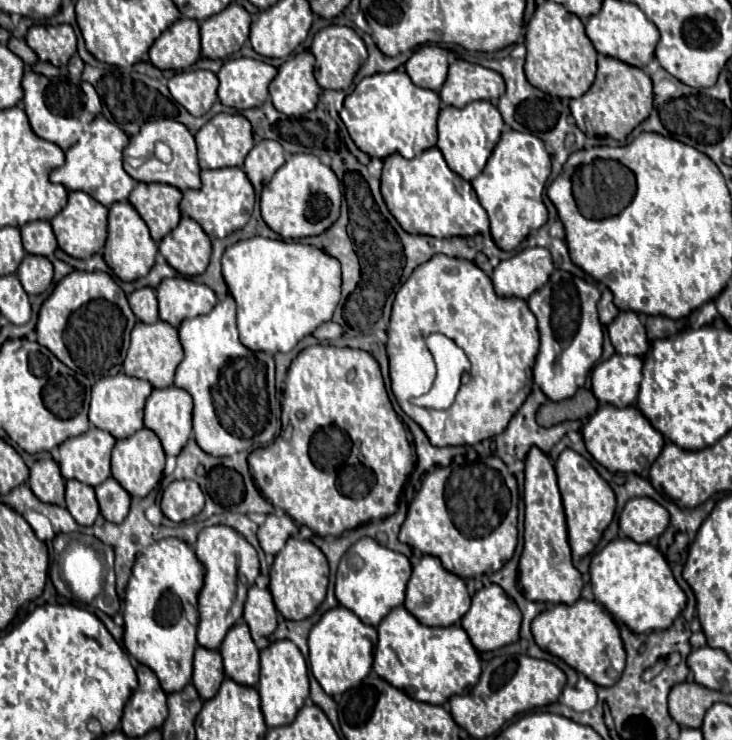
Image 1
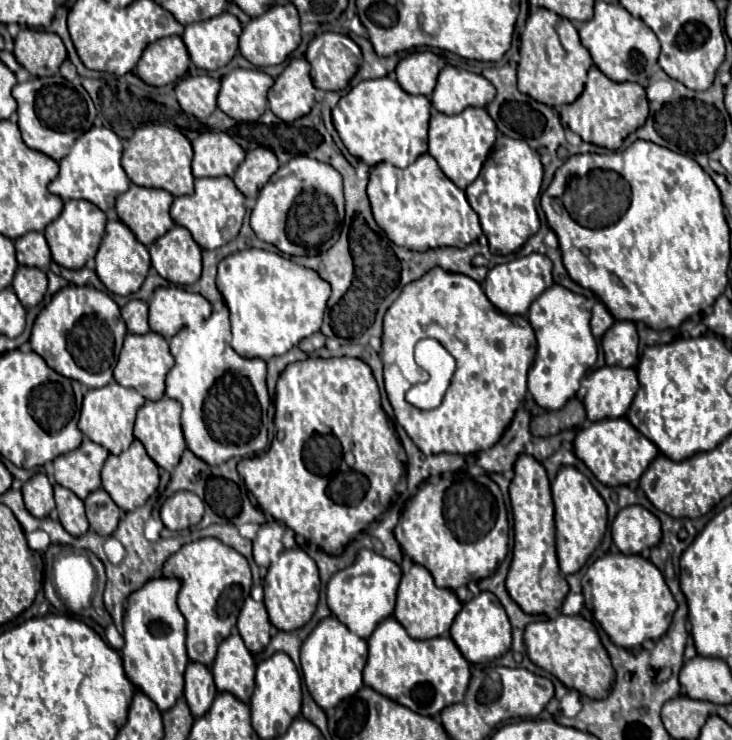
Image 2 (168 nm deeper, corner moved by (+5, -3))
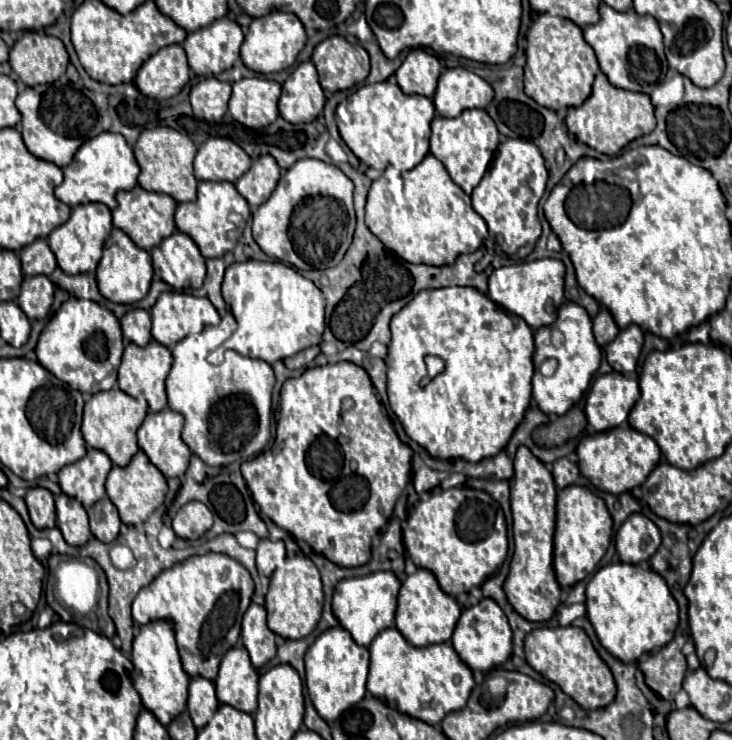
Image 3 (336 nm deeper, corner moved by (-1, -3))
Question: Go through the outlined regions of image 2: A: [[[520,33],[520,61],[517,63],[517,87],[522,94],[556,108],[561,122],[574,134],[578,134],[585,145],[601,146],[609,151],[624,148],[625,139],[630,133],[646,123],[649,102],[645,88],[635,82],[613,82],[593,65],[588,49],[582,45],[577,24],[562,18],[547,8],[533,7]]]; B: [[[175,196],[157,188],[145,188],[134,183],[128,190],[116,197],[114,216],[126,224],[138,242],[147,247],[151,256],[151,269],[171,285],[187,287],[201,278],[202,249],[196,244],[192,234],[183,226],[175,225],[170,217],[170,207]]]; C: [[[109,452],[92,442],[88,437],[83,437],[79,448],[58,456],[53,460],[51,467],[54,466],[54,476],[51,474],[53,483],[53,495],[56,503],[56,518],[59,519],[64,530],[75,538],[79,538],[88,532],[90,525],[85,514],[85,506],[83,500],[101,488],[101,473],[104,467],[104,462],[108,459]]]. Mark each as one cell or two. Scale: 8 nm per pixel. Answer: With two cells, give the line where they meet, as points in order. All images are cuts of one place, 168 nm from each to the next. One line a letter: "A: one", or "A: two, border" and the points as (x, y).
A: two, border (592, 64), (586, 72), (583, 90), (572, 102), (560, 104), (556, 108)
B: two, border (175, 225), (160, 236), (146, 246)
C: two, border (52, 480), (70, 489), (82, 501)

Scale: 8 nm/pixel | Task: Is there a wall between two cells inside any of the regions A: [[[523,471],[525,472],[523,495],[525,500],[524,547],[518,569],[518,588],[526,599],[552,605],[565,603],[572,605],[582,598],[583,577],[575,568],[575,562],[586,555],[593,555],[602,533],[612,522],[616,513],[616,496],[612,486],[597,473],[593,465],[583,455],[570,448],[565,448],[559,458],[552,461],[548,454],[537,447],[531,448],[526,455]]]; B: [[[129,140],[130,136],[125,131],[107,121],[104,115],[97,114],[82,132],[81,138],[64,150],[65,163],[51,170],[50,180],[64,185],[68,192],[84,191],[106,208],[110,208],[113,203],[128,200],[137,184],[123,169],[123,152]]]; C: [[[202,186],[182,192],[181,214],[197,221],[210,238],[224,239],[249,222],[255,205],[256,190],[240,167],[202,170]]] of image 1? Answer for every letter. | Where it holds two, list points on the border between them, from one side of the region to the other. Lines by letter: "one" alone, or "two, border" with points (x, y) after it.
A: two, border (553, 461), (564, 510), (568, 545), (571, 551), (571, 559), (574, 562)
B: one
C: one

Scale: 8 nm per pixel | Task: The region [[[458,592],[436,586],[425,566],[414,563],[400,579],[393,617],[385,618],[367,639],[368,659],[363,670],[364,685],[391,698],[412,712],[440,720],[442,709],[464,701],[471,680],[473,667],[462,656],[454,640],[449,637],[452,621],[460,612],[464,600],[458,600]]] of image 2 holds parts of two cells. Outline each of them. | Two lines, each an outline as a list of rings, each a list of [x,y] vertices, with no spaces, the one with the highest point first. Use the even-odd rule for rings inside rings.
[[[414,563],[400,579],[393,618],[402,624],[414,640],[429,640],[449,635],[452,621],[460,612],[464,600],[458,600],[458,592],[436,586],[432,575],[425,566]]]
[[[385,618],[367,639],[368,659],[363,670],[364,685],[391,698],[412,712],[440,720],[442,709],[464,701],[473,667],[447,636],[414,640],[396,618]]]

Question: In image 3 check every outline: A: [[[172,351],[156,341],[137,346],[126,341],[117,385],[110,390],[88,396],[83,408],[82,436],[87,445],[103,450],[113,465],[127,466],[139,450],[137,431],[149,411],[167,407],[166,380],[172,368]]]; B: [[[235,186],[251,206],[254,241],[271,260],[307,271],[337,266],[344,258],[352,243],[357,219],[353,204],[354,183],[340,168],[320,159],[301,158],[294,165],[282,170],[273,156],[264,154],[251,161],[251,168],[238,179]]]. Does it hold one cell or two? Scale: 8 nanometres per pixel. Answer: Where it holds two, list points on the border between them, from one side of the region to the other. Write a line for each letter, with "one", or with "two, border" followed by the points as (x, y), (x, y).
A: two, border (116, 386), (134, 397), (141, 397), (149, 410)
B: two, border (283, 170), (271, 193), (252, 210)

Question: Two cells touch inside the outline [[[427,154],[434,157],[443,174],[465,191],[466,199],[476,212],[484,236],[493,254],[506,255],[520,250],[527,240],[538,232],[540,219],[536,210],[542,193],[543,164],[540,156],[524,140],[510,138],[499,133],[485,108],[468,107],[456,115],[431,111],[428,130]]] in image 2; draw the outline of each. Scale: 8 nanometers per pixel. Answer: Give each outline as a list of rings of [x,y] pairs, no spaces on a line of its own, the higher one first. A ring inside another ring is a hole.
[[[468,107],[456,115],[442,114],[433,109],[429,120],[427,154],[434,157],[439,169],[455,186],[465,191],[480,175],[482,165],[490,155],[498,133],[496,123],[485,108]]]
[[[498,133],[480,175],[466,187],[466,199],[478,216],[493,254],[512,254],[523,248],[527,240],[538,232],[541,223],[536,208],[542,193],[542,166],[538,153],[524,140]]]

